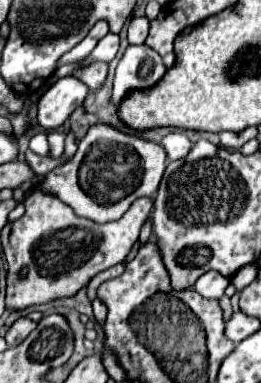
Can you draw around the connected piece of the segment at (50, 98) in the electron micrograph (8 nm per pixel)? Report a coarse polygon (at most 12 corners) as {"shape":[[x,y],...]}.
{"shape":[[60,78],[38,100],[36,124],[60,128],[88,96],[86,84]]}

